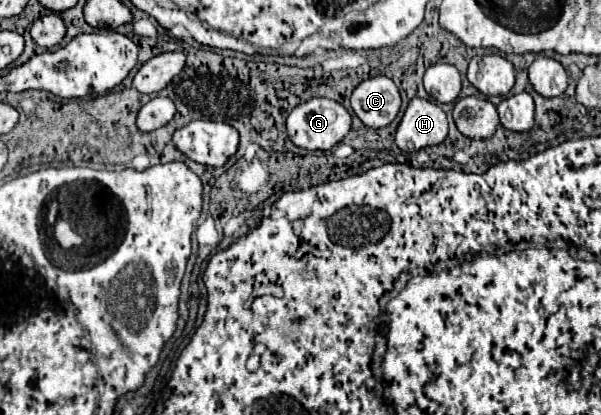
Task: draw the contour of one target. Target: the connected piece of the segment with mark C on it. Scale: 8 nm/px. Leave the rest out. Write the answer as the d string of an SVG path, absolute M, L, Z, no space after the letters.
M374 76L358 84L350 102L356 116L368 128L384 128L398 116L402 98L398 86L390 78Z

